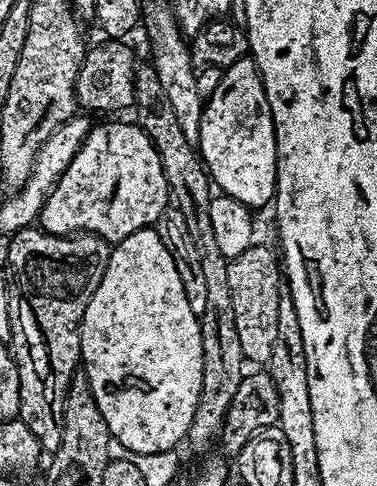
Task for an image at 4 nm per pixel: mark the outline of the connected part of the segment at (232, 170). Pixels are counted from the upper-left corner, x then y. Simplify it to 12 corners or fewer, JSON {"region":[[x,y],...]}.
{"region":[[252,56],[204,102],[196,148],[222,194],[277,191],[277,140]]}

